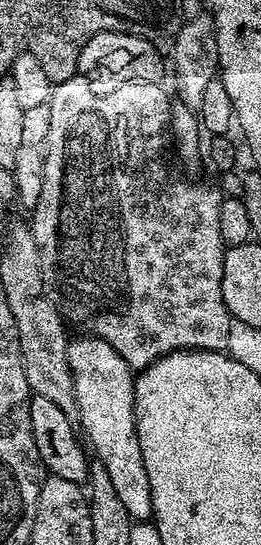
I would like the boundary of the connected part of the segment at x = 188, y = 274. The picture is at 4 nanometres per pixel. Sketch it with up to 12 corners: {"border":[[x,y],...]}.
{"border":[[160,81],[53,85],[30,228],[133,371],[227,350],[219,188]]}

